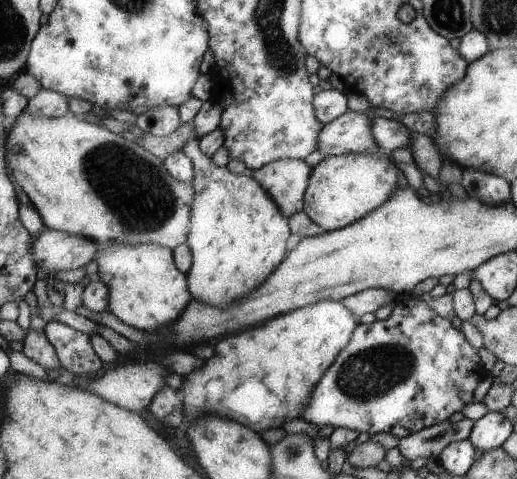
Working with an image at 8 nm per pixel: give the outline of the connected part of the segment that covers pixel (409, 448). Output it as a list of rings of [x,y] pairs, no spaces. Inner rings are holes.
[[[464,418],[457,423],[446,421],[402,437],[398,447],[406,459],[423,457],[438,460],[442,451],[453,442],[463,441],[472,434],[474,420]]]

